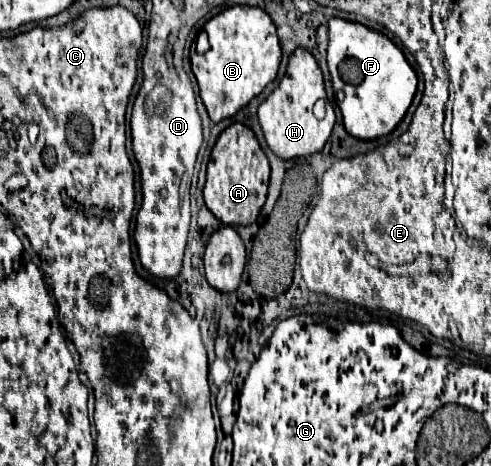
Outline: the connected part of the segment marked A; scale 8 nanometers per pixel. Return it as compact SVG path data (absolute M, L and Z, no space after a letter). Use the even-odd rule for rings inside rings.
M240 122L228 126L218 136L208 162L208 176L204 186L204 202L208 210L222 224L230 224L230 226L254 224L266 202L268 182L270 182L270 164L254 132Z

